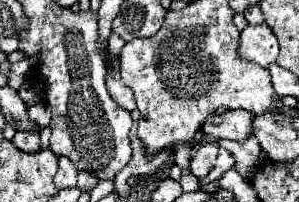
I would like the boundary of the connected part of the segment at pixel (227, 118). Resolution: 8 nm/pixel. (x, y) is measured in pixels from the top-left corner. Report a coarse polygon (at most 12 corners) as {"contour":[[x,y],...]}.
{"contour":[[245,109],[209,115],[201,131],[215,139],[245,141],[253,113]]}

